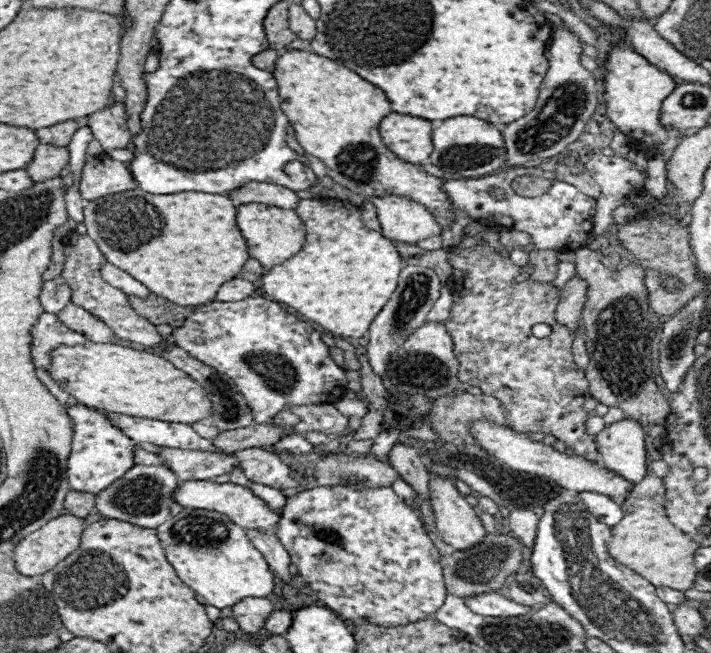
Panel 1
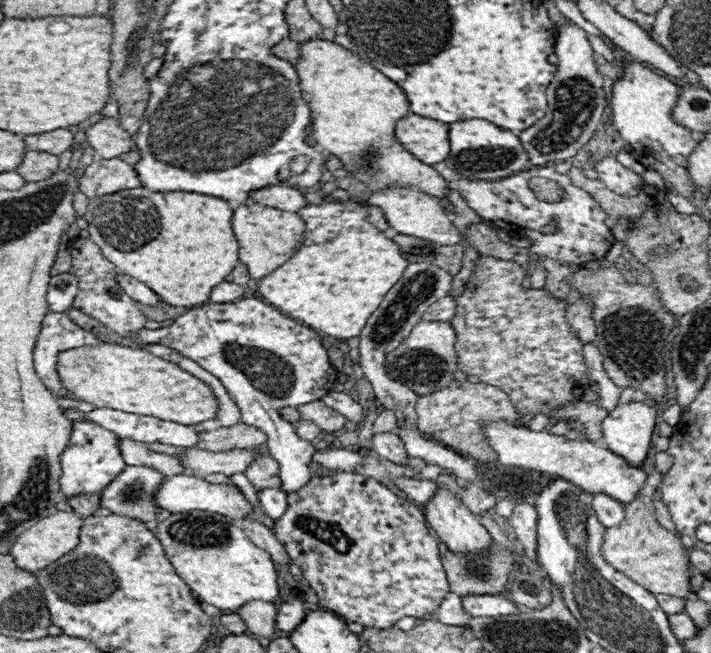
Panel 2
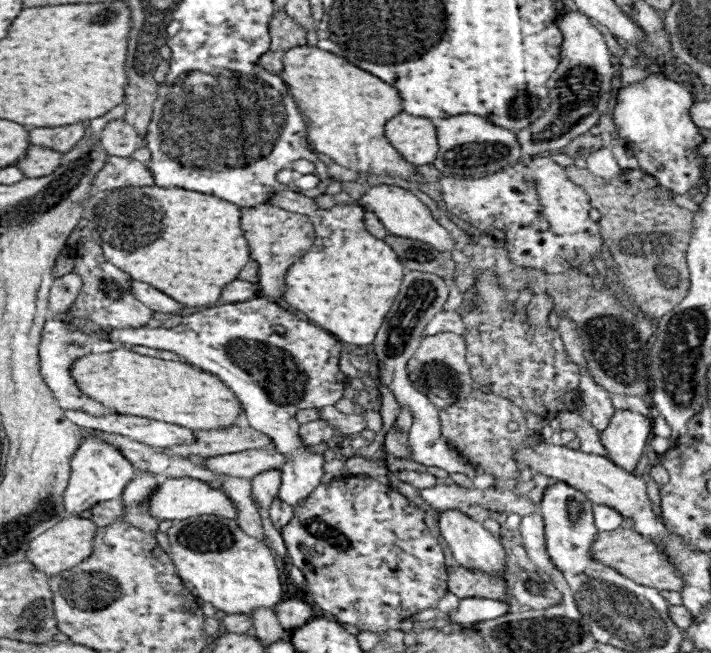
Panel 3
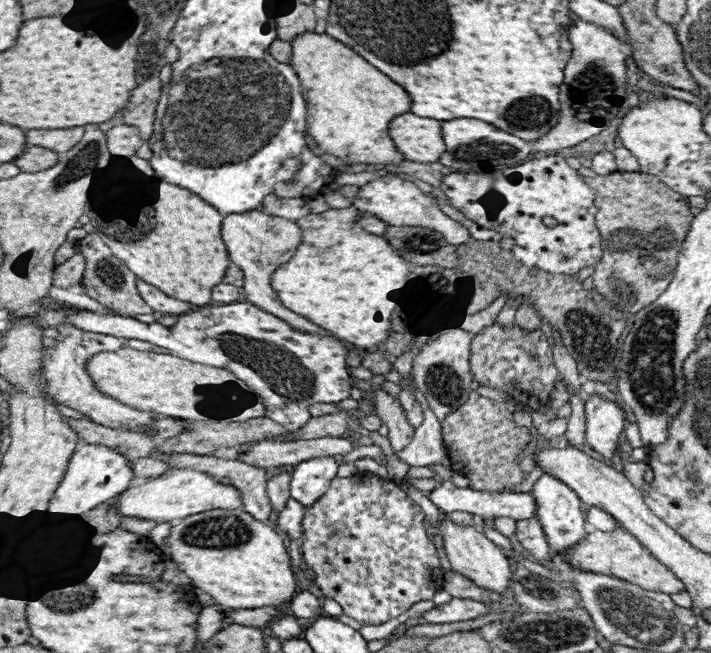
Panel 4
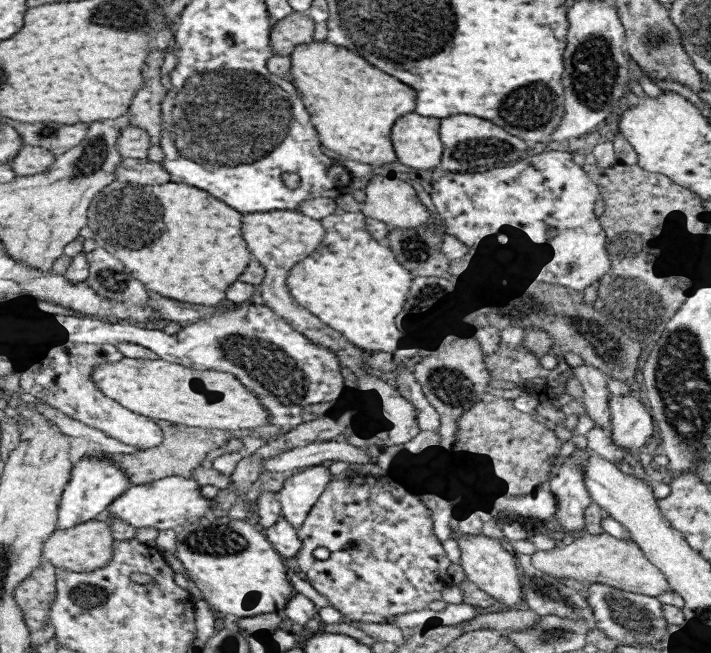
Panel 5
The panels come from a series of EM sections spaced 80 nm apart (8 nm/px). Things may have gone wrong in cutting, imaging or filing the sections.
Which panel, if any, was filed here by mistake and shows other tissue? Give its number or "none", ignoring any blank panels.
none

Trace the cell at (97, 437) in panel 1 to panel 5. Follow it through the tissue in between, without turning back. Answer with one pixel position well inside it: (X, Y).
(95, 481)

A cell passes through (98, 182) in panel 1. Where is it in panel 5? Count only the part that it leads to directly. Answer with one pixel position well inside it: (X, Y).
(142, 172)

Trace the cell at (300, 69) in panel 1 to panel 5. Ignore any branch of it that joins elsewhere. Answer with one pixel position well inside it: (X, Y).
(351, 106)

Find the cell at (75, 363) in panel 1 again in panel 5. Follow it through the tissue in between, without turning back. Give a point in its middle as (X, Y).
(159, 389)

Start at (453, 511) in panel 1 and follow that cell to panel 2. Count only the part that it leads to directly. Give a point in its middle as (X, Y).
(459, 529)

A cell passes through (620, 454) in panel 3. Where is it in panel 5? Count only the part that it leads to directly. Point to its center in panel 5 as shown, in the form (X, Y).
(631, 426)

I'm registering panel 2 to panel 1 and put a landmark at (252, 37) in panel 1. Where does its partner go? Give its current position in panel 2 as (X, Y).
(269, 26)

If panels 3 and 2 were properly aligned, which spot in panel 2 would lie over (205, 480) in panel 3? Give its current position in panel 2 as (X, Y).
(200, 478)

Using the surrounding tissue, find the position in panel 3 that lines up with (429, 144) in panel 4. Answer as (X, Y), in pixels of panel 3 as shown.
(426, 146)

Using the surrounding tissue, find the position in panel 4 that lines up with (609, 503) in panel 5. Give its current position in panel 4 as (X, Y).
(598, 500)

